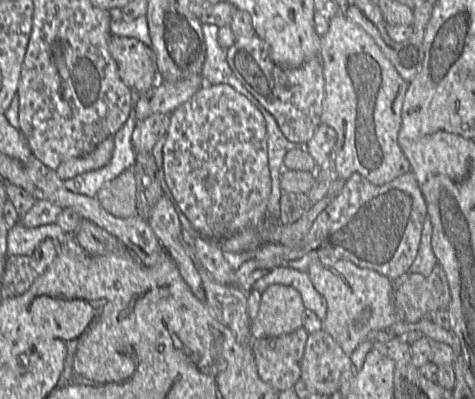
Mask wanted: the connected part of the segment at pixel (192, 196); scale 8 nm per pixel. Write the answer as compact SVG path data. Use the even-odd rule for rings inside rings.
M227 84L203 85L188 101L178 106L170 114L170 124L165 135L165 144L163 146L162 163L163 179L169 189L171 200L178 205L192 227L201 237L218 242L244 229L256 228L256 226L259 226L263 221L266 221L265 218L267 216L272 181L268 166L268 149L264 117L256 106L231 86Z

